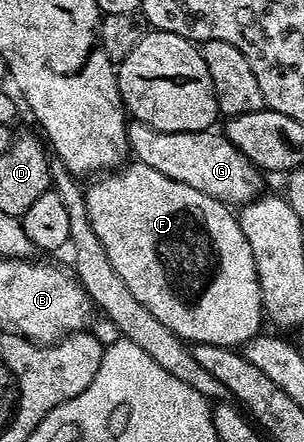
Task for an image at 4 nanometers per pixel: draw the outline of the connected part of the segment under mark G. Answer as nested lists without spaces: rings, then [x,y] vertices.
[[[131,121],[127,125],[127,150],[138,162],[149,165],[149,169],[157,169],[157,173],[165,173],[165,177],[181,181],[181,185],[189,185],[189,189],[197,189],[225,204],[242,205],[260,198],[265,191],[264,172],[231,144],[226,134],[217,132],[208,129],[169,133]]]

